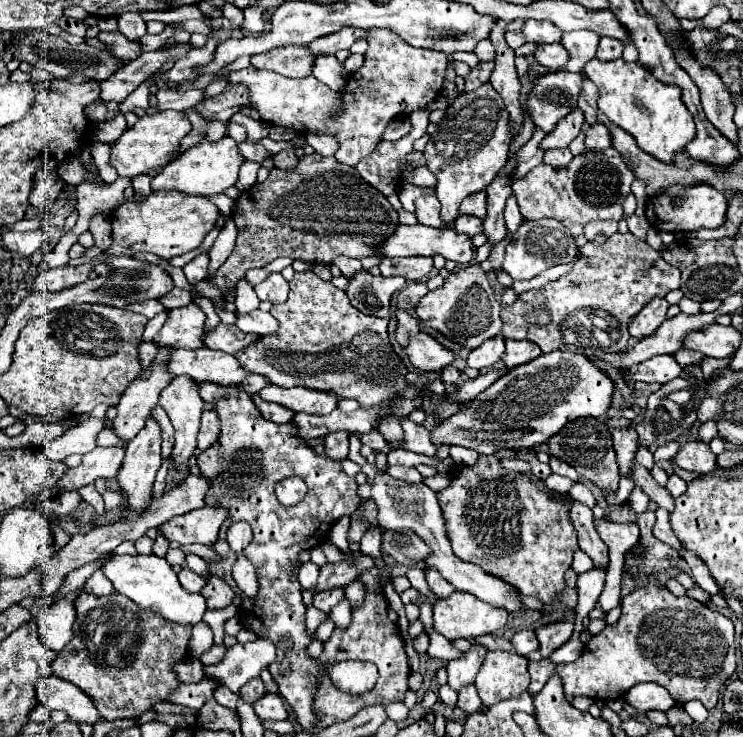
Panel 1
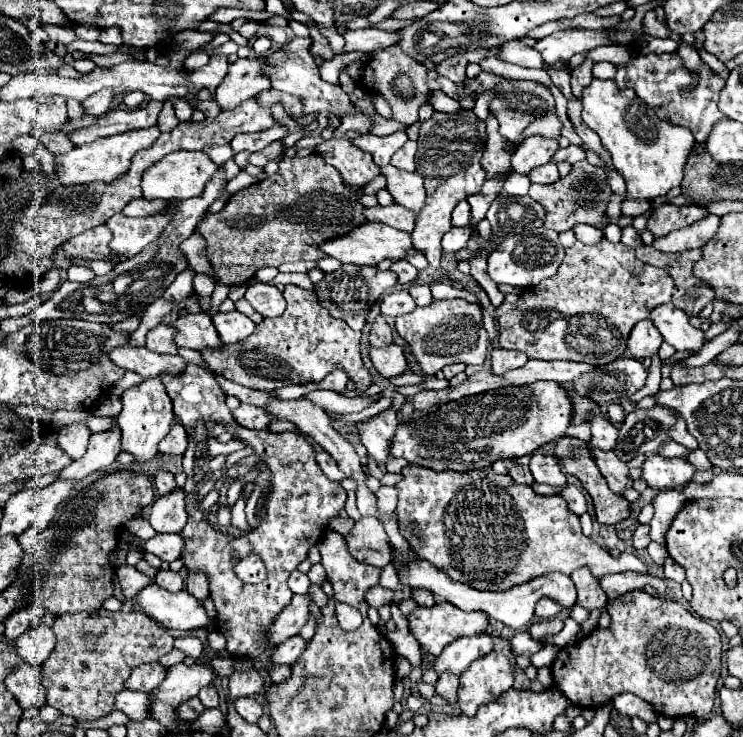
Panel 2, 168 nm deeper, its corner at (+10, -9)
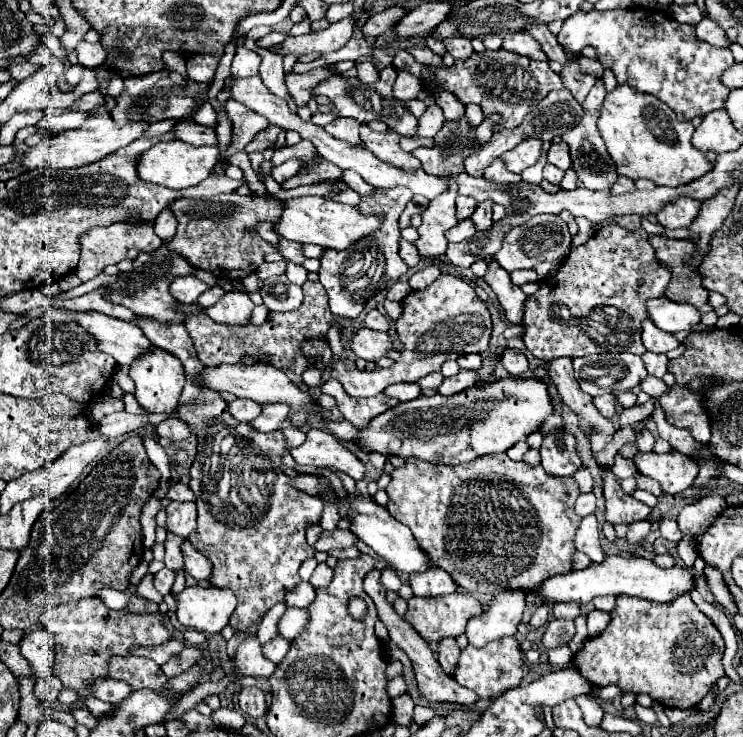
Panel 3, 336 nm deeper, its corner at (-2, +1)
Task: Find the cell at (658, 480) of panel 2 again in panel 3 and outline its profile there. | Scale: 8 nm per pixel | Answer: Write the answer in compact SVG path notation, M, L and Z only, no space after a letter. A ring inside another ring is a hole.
M670 450L666 454L638 452L634 456L634 464L640 474L660 482L662 490L672 496L690 488L698 474L698 466L686 454L680 454L676 450Z

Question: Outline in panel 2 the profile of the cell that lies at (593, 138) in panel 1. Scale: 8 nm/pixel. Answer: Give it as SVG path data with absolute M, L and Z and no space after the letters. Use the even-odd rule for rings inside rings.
M570 144L570 146L566 146L566 148L560 148L560 150L554 154L552 162L558 162L558 160L566 160L566 162L570 162L570 164L580 162L580 160L586 160L586 150L584 150L582 146Z

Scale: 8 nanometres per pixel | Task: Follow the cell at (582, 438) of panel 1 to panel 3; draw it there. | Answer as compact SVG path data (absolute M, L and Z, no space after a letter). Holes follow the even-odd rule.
M602 470L604 478L604 498L606 498L606 522L610 524L632 524L636 520L648 518L652 508L648 508L644 502L638 502L630 494L622 490L622 486L616 482L616 476L612 470Z

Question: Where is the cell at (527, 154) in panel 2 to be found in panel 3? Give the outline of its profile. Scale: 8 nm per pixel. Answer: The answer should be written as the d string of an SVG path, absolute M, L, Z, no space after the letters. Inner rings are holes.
M530 138L530 140L524 140L520 142L516 148L504 152L502 156L502 162L504 166L508 168L508 172L514 172L514 174L522 174L524 168L528 166L534 166L540 158L540 140L536 138Z

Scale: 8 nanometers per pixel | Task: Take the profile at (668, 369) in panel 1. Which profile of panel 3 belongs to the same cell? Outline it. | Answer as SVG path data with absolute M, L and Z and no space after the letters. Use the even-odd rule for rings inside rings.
M602 352L574 358L574 372L580 388L590 396L632 390L648 376L642 358L630 352Z

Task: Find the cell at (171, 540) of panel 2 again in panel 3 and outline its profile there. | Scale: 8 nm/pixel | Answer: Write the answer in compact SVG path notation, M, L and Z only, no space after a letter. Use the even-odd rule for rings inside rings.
M168 532L166 536L166 558L164 558L164 566L178 572L184 568L184 560L182 560L182 552L180 552L180 544L184 542L184 538L174 536L172 532Z

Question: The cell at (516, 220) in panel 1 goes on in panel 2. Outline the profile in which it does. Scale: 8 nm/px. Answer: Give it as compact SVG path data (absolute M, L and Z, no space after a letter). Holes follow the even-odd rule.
M514 173L506 179L502 194L505 196L516 197L528 194L531 182L526 175Z

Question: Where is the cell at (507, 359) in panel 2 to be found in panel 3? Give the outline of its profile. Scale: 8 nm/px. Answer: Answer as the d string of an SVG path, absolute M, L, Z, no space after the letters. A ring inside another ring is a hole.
M506 348L504 354L502 354L502 366L506 368L508 374L520 376L520 374L528 372L528 358L526 358L526 354L520 352L520 350Z

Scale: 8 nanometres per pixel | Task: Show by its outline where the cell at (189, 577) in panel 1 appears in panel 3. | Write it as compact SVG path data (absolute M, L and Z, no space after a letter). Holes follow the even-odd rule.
M162 568L162 570L154 576L154 588L156 588L162 596L166 596L166 594L170 594L170 588L172 588L174 580L176 580L176 572L172 572L172 570L168 570L168 568Z

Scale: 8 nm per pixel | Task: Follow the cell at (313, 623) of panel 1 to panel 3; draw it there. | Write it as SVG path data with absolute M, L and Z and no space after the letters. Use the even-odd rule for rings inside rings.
M276 638L276 640L270 640L268 644L262 646L262 654L266 660L274 662L274 664L280 664L280 660L286 656L290 648L290 640L284 640L284 638Z

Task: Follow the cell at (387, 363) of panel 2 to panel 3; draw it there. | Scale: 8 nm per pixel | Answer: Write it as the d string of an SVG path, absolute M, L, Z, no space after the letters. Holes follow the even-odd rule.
M358 328L350 338L350 350L364 360L376 360L382 358L388 350L392 350L392 342L386 332Z

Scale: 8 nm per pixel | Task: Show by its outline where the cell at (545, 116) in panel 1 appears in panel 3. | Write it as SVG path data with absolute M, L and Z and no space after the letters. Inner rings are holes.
M484 50L474 52L468 60L456 60L450 68L448 66L428 66L430 80L424 82L424 90L434 94L434 90L446 90L454 94L464 106L478 104L484 112L484 118L492 114L500 114L500 122L494 126L494 132L504 128L518 128L524 116L552 90L562 88L562 78L550 70L548 62L532 60L528 56L520 56L516 52L500 50Z

